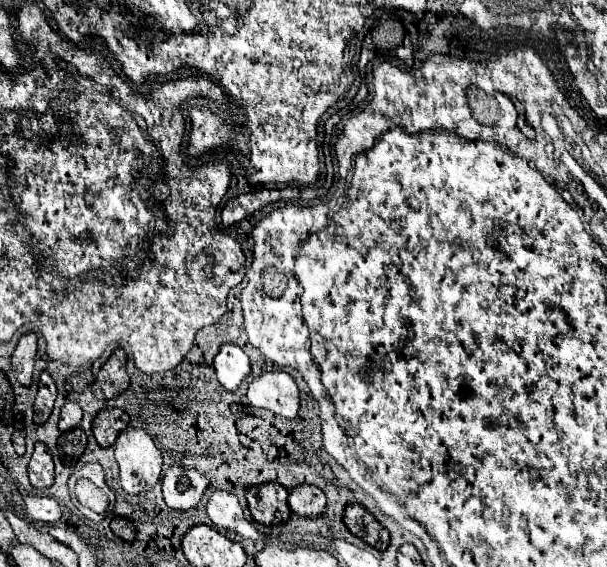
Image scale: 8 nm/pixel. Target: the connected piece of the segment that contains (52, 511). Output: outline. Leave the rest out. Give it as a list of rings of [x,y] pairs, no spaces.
[[[26,497],[26,511],[34,523],[42,525],[54,525],[62,515],[58,501],[48,497]]]

